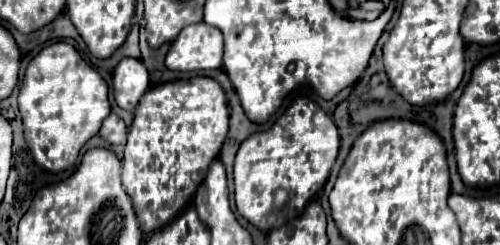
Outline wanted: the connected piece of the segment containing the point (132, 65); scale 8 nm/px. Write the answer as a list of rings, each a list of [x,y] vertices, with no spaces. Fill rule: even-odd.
[[[123,58],[117,68],[113,70],[113,94],[115,94],[115,102],[119,104],[119,108],[133,112],[141,100],[141,96],[149,90],[149,72],[143,66],[141,60],[135,58]]]

